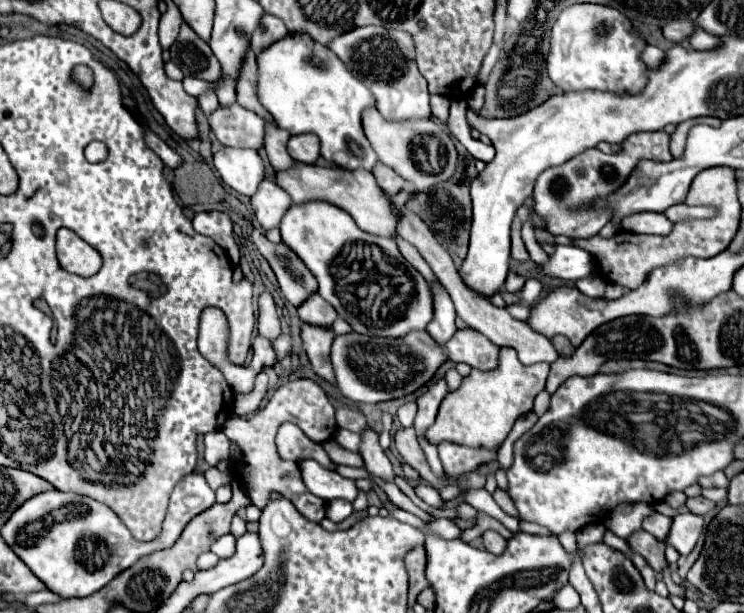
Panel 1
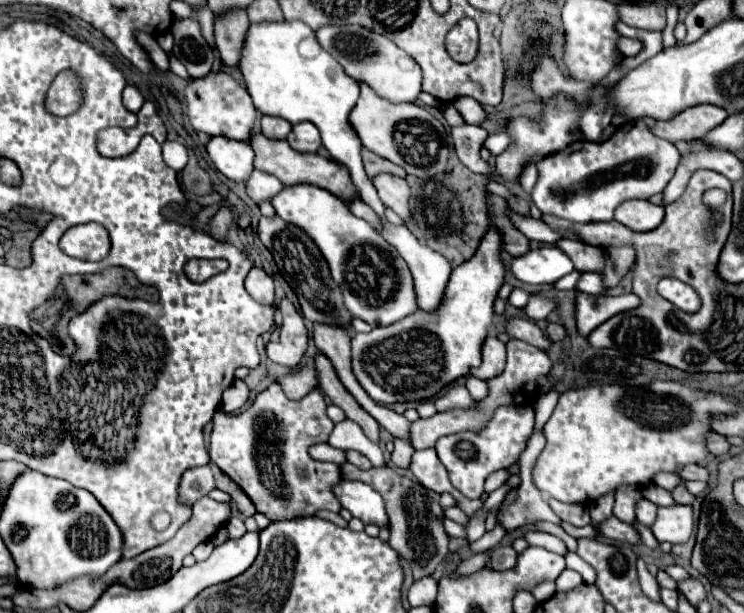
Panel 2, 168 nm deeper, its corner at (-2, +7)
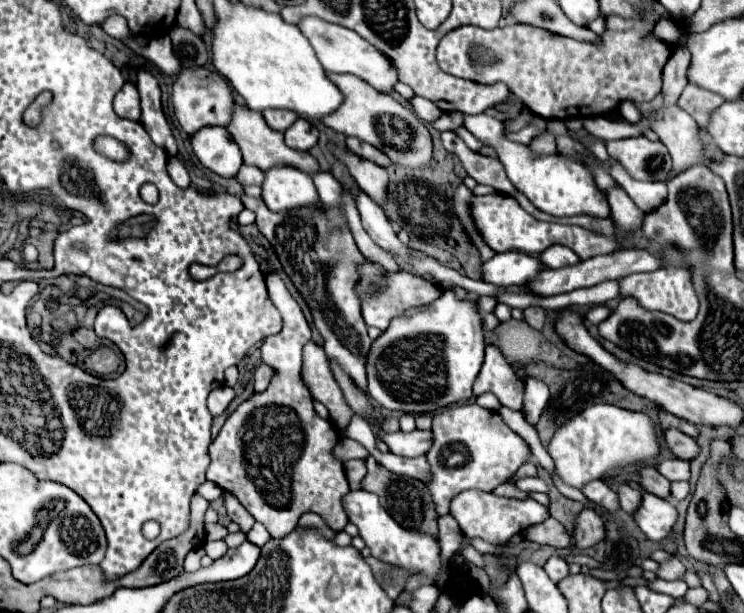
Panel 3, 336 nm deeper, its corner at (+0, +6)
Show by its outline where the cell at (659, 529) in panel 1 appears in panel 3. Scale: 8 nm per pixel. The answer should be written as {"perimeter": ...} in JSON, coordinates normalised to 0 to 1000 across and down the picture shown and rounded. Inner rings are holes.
{"perimeter":[[[836,790],[836,793],[831,796],[831,809],[833,809],[833,816],[836,816],[836,832],[852,842],[855,832],[860,829],[860,822],[863,822],[863,806],[860,806],[858,799],[847,796],[844,790]]]}

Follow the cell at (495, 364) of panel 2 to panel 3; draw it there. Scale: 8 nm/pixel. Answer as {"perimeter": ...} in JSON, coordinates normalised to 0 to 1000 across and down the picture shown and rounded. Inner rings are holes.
{"perimeter":[[[661,561],[653,564],[653,584],[637,623],[637,646],[645,646],[651,639],[667,643],[675,662],[685,669],[702,666],[704,623],[696,620],[696,613],[691,610],[691,600],[680,591],[672,568]]]}

